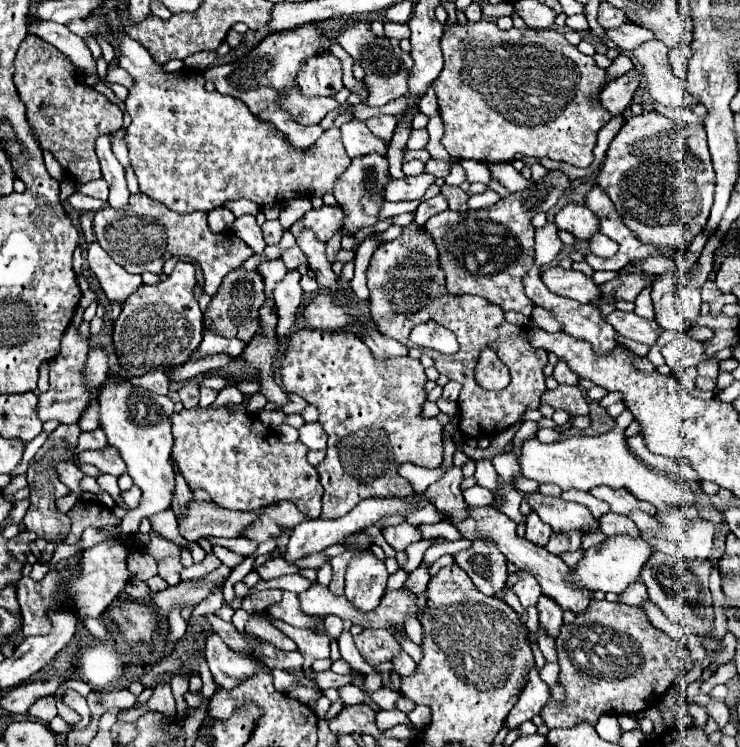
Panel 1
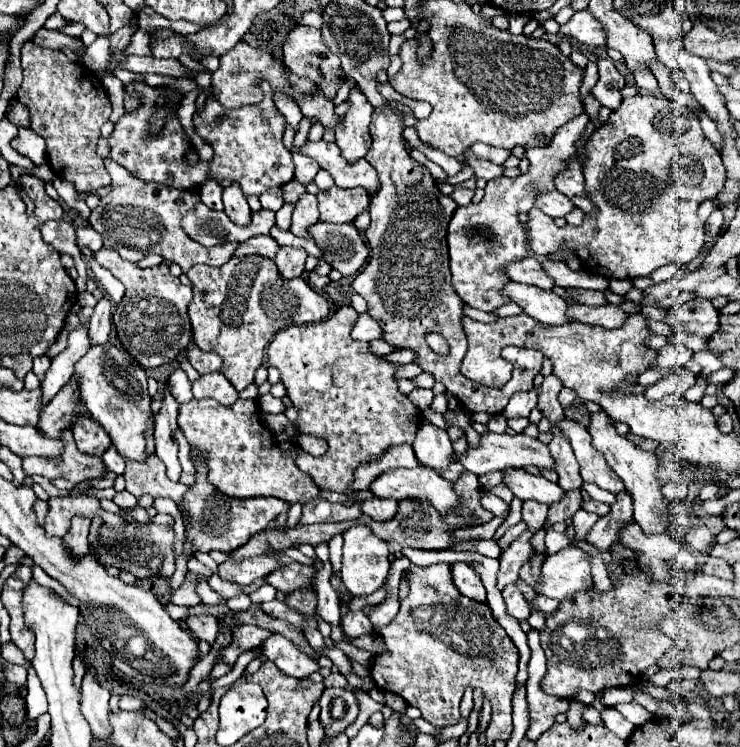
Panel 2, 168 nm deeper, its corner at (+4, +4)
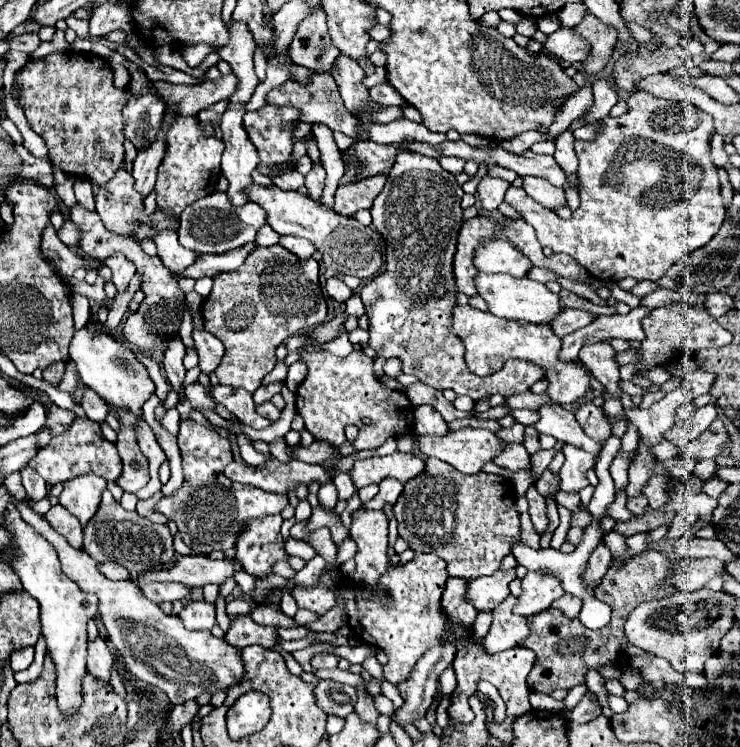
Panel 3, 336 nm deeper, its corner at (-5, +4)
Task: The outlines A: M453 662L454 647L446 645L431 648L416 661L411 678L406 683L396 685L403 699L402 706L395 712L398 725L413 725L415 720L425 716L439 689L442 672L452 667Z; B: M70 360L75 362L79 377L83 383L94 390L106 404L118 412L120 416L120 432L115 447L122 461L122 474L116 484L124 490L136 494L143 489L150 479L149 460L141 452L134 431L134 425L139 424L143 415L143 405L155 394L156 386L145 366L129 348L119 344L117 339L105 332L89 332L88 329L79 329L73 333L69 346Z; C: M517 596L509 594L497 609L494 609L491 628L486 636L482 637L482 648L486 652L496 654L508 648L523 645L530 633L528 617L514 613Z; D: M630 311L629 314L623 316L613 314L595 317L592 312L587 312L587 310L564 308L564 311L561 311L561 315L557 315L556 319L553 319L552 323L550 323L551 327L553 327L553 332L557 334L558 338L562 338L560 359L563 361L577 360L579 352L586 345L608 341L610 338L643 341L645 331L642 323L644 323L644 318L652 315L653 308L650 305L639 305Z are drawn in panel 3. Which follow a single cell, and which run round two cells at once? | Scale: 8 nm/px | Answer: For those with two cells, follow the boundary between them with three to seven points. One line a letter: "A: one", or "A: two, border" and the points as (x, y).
A: one
B: two, border (116, 409), (127, 410), (139, 419)
C: one
D: two, border (596, 317), (591, 323), (576, 329), (562, 338)

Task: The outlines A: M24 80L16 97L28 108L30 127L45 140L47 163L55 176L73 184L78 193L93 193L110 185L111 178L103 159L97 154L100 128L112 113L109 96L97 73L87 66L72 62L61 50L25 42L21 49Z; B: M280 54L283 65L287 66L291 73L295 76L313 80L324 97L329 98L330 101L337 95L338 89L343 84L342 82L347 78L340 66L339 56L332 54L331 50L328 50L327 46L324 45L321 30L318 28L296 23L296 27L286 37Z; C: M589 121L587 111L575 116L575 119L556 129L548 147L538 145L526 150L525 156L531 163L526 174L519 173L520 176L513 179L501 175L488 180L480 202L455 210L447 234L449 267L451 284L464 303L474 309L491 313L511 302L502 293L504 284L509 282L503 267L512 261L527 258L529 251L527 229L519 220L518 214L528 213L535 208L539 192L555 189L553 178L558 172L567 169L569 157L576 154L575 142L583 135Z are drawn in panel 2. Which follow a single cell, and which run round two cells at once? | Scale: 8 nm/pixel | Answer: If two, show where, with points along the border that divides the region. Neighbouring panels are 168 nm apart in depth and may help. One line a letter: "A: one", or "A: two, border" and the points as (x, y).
A: one
B: one
C: one

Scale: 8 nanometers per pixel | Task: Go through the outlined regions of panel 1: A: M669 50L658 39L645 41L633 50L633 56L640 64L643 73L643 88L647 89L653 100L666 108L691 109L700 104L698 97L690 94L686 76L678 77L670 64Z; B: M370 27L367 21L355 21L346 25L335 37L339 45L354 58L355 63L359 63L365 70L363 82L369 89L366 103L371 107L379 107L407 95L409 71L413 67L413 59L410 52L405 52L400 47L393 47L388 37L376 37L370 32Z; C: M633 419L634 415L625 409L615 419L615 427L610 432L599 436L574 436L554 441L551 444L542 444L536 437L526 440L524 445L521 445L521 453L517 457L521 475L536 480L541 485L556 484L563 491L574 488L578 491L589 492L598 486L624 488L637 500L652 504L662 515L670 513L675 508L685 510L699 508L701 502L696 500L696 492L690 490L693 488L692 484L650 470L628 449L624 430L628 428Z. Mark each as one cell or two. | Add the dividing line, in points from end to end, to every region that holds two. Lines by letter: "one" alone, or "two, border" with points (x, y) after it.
A: one
B: one
C: one

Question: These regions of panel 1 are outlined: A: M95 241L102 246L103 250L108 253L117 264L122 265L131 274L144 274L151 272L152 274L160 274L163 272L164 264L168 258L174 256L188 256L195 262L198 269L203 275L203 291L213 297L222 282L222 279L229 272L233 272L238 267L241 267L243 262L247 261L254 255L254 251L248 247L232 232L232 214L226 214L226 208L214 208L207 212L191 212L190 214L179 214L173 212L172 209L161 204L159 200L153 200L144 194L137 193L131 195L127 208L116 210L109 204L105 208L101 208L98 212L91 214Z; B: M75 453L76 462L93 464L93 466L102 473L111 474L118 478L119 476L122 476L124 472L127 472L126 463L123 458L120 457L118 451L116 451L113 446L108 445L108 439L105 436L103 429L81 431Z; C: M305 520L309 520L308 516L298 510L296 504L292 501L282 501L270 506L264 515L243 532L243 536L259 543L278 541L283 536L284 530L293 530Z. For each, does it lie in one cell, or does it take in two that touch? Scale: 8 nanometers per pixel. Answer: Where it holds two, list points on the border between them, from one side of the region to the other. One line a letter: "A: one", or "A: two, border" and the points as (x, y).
A: two, border (207, 213), (207, 224), (214, 232), (220, 232), (226, 228), (230, 229)
B: two, border (107, 444), (104, 448), (84, 448), (76, 454)
C: one

